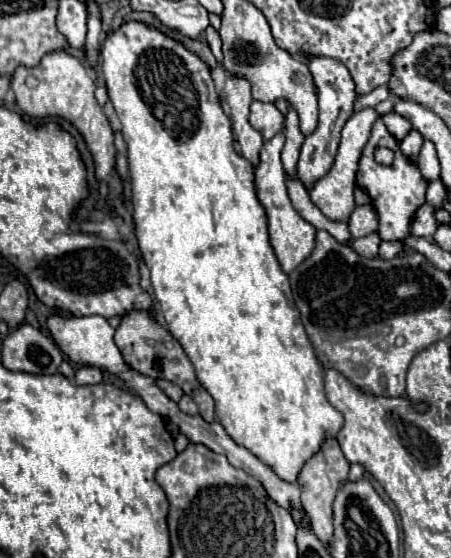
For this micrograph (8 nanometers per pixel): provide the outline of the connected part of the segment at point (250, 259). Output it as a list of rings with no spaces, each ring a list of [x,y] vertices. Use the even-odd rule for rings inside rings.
[[[128,20],[124,22],[118,30],[106,36],[100,48],[102,56],[102,74],[106,80],[108,96],[110,102],[114,104],[114,110],[122,122],[122,136],[128,146],[128,166],[130,166],[130,184],[132,184],[132,206],[134,206],[134,226],[136,226],[136,238],[138,238],[138,248],[142,254],[142,260],[146,262],[152,278],[152,288],[156,294],[156,300],[162,308],[164,320],[168,324],[170,334],[182,344],[186,356],[190,358],[192,366],[196,368],[196,376],[200,384],[210,392],[210,396],[216,402],[216,416],[220,424],[254,456],[258,456],[264,464],[270,464],[278,476],[286,482],[296,482],[298,478],[298,468],[318,452],[322,440],[326,436],[336,436],[336,432],[342,428],[342,414],[326,400],[324,392],[324,368],[318,362],[314,354],[314,346],[310,344],[306,330],[300,322],[300,312],[294,304],[292,290],[288,284],[288,276],[282,272],[274,250],[268,240],[268,218],[264,212],[264,206],[260,204],[256,196],[256,186],[254,186],[254,166],[242,158],[234,150],[234,136],[232,136],[232,126],[228,116],[224,114],[220,106],[220,98],[214,88],[214,80],[210,76],[210,68],[206,62],[202,62],[194,52],[190,52],[184,44],[176,42],[174,38],[166,36],[164,32],[156,30],[154,26],[148,26],[144,22]]]

